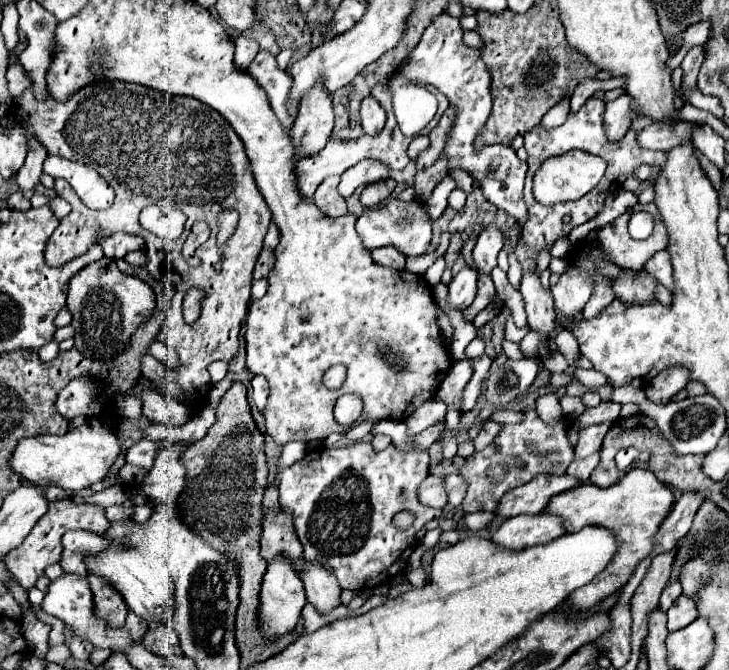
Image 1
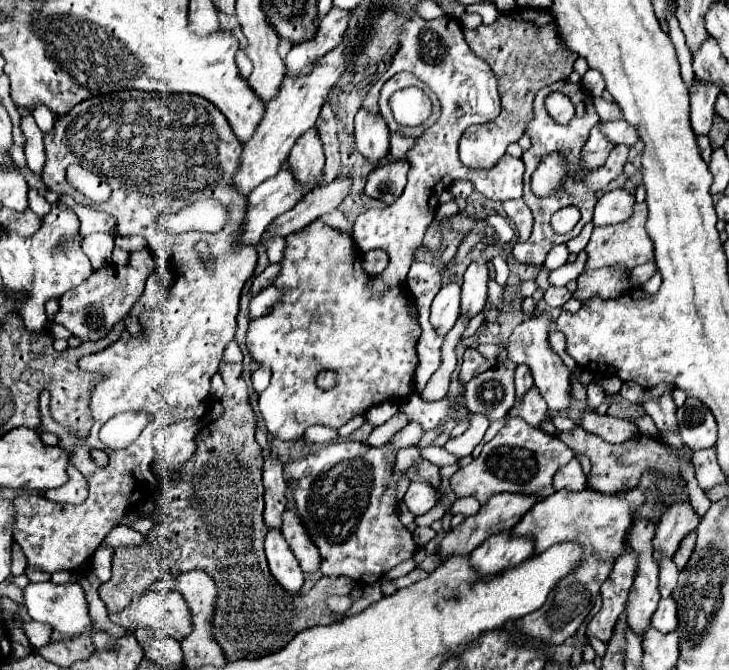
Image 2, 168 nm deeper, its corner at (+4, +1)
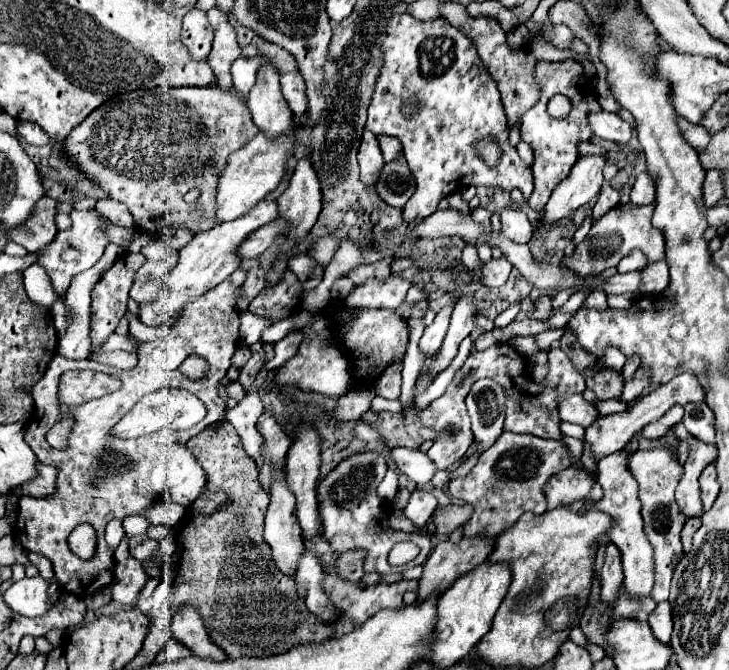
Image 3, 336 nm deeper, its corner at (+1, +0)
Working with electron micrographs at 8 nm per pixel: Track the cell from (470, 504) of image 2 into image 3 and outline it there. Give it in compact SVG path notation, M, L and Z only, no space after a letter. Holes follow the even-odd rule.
M449 504L449 506L439 506L433 514L433 524L437 528L437 534L451 534L453 530L457 530L459 526L463 526L473 514L473 508L469 504L463 504L463 506L455 506L455 504Z

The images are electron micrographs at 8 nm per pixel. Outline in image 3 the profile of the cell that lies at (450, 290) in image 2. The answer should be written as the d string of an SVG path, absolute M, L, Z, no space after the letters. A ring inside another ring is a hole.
M451 306L443 308L443 310L437 314L435 322L425 328L425 334L423 334L421 342L419 342L419 348L421 348L421 352L423 352L427 358L435 356L437 350L441 348L441 342L443 342L443 338L445 338L445 334L447 334L447 328L449 328L451 310L453 310Z

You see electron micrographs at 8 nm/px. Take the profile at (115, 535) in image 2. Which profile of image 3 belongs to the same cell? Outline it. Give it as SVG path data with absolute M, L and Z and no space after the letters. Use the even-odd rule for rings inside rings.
M133 536L133 538L129 540L129 550L131 550L133 558L145 560L145 558L151 558L153 552L157 550L157 542L155 542L155 540L149 540L149 538L145 538L145 536L141 536L141 538Z

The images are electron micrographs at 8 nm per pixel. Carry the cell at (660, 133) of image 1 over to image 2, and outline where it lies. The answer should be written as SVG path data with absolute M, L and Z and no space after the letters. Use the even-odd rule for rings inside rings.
M608 121L608 123L602 125L602 133L604 133L610 141L614 141L616 145L624 143L624 145L632 147L634 143L640 141L638 131L636 131L630 123L626 123L626 121Z

